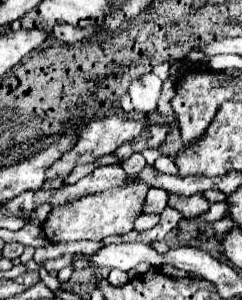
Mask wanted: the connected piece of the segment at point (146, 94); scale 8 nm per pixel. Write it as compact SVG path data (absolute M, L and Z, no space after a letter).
M148 73L148 75L142 75L140 79L136 79L128 89L134 111L142 113L144 117L148 117L152 111L156 111L158 99L160 99L160 89L162 89L162 79L154 73Z

